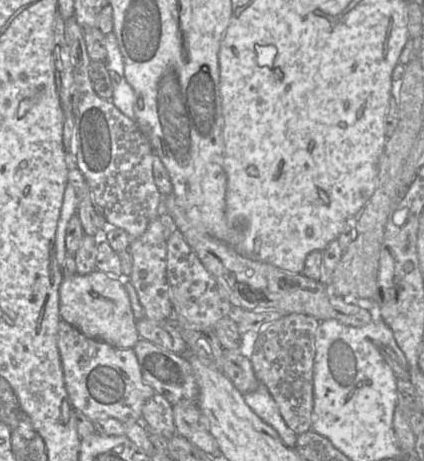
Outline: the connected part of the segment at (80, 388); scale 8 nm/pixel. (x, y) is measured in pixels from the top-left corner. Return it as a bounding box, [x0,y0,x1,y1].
[58,319,156,421]

